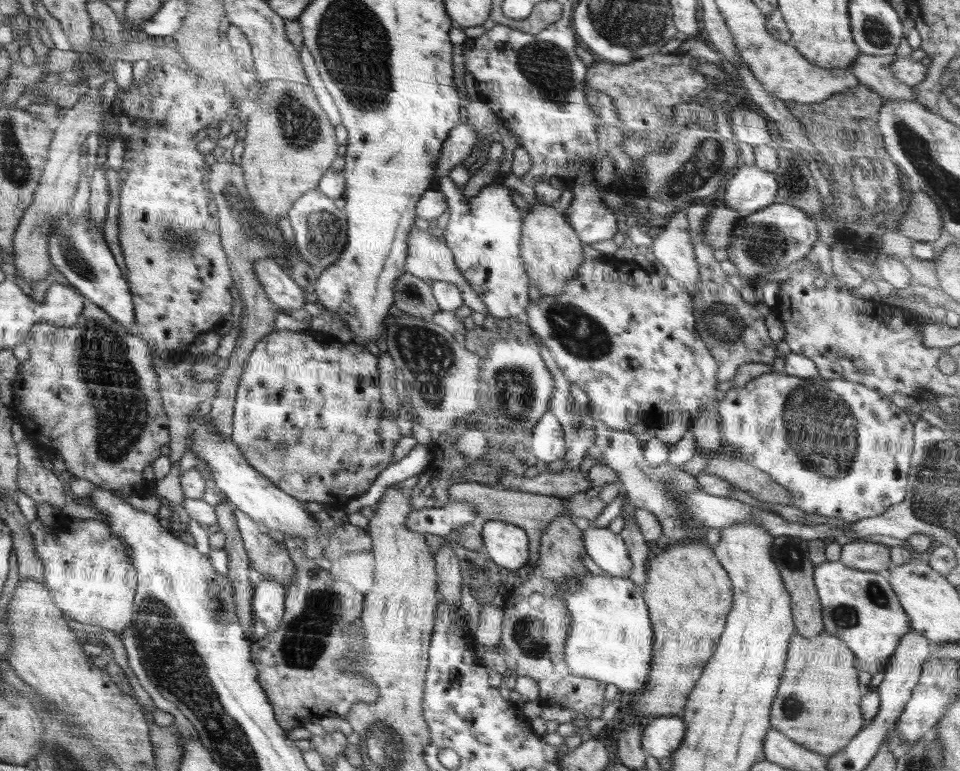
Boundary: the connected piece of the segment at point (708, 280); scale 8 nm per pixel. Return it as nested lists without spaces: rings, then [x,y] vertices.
[[[701,204],[690,205],[686,210],[689,222],[689,235],[693,244],[696,262],[701,275],[695,284],[693,313],[695,332],[702,337],[706,348],[718,365],[718,382],[733,380],[739,366],[748,363],[772,364],[776,357],[776,346],[769,337],[765,317],[758,313],[756,304],[744,302],[740,293],[728,282],[727,275],[722,270],[720,262],[714,258],[713,248],[705,243],[703,229],[710,207]]]

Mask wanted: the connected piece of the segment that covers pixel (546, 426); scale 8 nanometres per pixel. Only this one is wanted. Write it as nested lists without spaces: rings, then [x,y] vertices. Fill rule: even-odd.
[[[550,410],[538,420],[529,445],[530,452],[543,464],[555,468],[560,463],[566,452],[565,434],[561,422]]]

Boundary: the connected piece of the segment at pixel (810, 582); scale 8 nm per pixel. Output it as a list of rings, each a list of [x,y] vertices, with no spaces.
[[[780,536],[772,541],[770,556],[791,598],[795,632],[805,638],[814,638],[824,632],[824,626],[821,602],[813,579],[815,565],[810,562],[808,549],[809,544],[806,540],[796,536]]]

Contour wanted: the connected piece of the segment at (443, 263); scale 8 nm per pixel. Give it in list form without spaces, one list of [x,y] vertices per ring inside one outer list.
[[[412,225],[407,238],[407,257],[404,265],[405,271],[412,274],[412,276],[421,278],[422,280],[432,282],[434,280],[442,280],[449,283],[454,283],[462,294],[462,304],[469,306],[474,312],[484,313],[486,316],[490,315],[482,300],[474,293],[474,290],[467,285],[466,279],[455,265],[453,254],[446,246],[446,243],[439,240],[432,235],[430,230],[421,230],[416,225]]]

